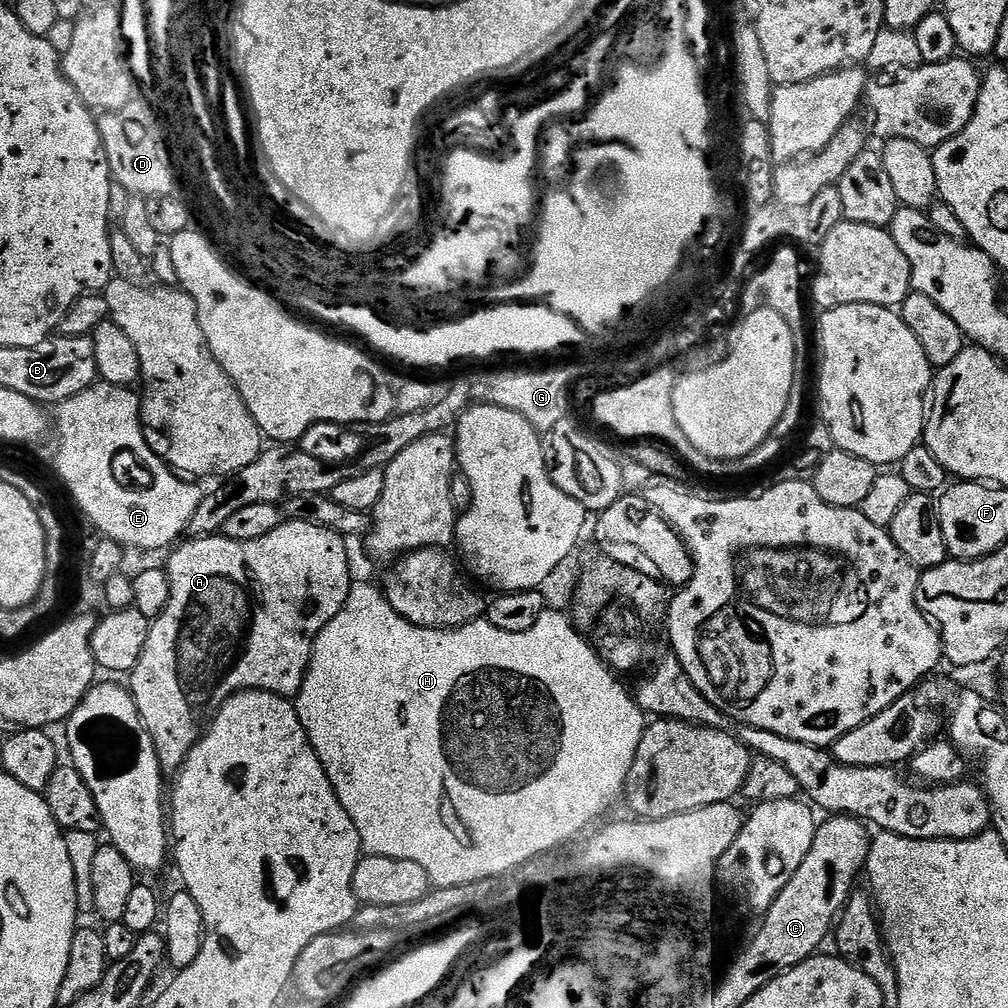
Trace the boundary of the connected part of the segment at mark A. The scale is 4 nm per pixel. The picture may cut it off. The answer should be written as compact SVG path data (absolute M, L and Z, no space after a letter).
M285 519L278 526L278 530L270 530L266 538L258 538L254 542L234 542L219 534L198 536L177 543L167 553L169 556L166 571L170 580L170 602L166 602L166 610L162 610L162 614L151 621L146 638L146 650L142 650L142 658L138 658L138 666L130 673L132 679L130 691L138 706L138 714L152 736L161 773L179 773L180 767L184 765L184 759L190 754L192 747L199 742L202 725L209 719L214 706L225 704L236 693L273 692L275 696L292 698L299 692L304 676L308 673L308 663L312 660L312 645L316 642L316 636L332 621L334 614L342 610L354 583L352 568L348 565L348 548L344 544L347 544L345 537L330 531L329 528L314 526L310 522Z

